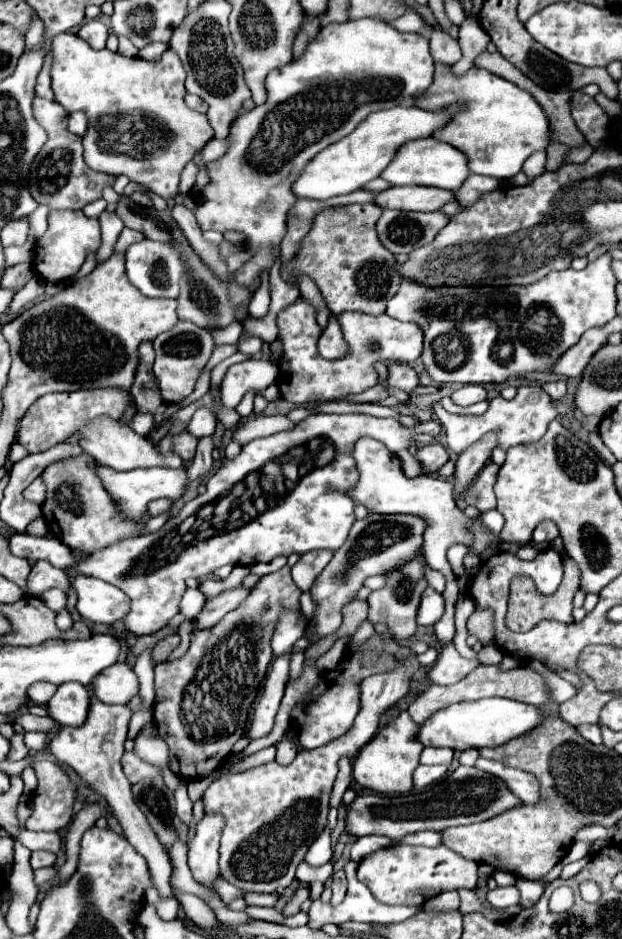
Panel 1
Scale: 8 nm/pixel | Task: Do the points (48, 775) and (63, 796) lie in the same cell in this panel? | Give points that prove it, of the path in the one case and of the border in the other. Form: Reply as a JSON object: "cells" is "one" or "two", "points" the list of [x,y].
{"cells":"one","points":[[54,791]]}

